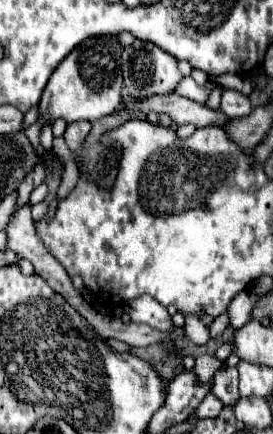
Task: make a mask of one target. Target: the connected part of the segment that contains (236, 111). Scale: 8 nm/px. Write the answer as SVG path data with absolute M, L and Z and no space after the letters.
M224 90L222 102L220 102L220 110L228 118L244 118L244 116L248 116L252 112L252 104L250 104L248 96L244 96L242 92Z

